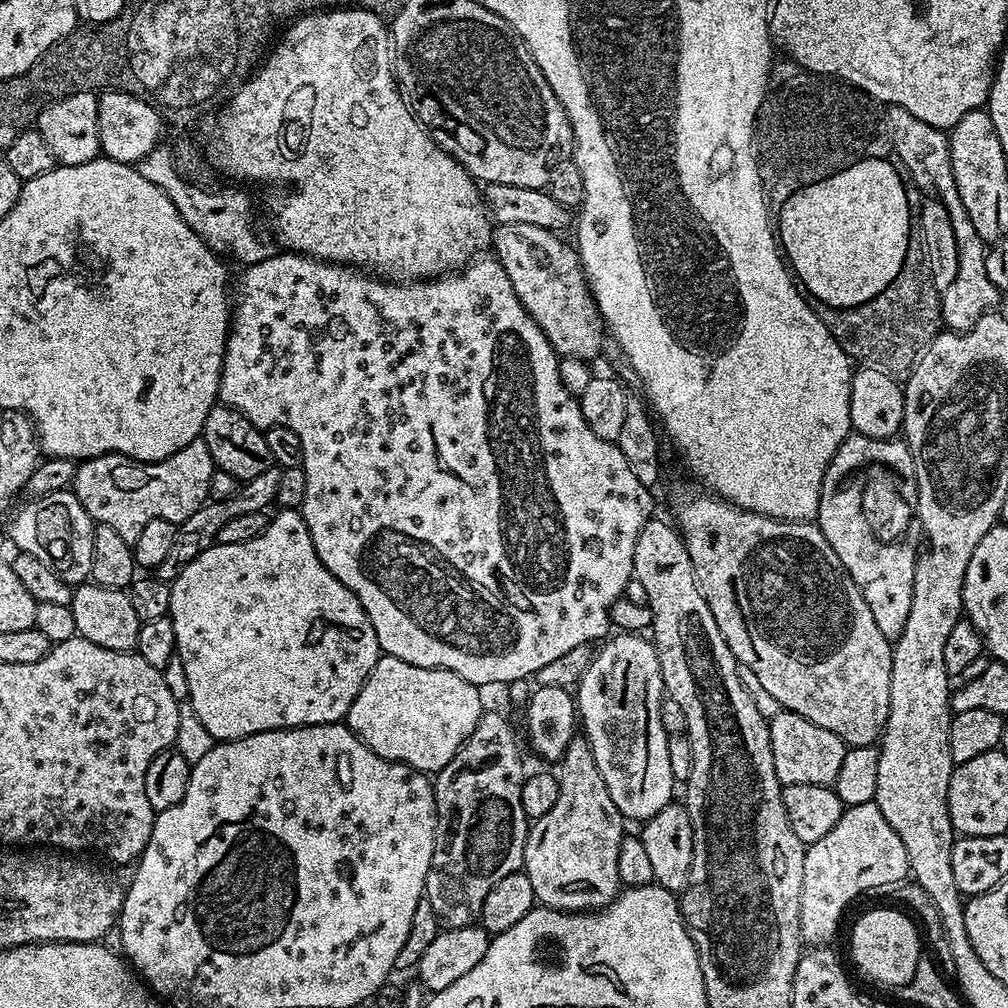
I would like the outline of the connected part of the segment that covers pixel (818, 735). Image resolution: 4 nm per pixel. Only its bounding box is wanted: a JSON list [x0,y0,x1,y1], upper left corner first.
[768,710,846,786]

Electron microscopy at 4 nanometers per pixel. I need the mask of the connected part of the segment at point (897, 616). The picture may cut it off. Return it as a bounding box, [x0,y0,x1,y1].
[816,434,918,638]

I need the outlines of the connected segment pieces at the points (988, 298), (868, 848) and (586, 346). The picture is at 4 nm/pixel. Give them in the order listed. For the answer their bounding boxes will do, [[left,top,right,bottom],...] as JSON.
[[886,107,1002,332],[800,804,909,946],[494,223,606,362]]

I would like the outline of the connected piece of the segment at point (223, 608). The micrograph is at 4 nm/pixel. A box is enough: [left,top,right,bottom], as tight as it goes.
[168,508,382,742]

